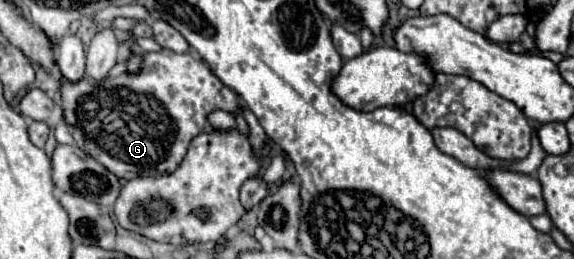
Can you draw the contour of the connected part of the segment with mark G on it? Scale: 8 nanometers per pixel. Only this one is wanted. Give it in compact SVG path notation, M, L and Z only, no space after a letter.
M161 49L159 53L143 53L145 65L139 75L127 73L125 61L119 61L103 81L93 81L89 77L79 83L65 83L61 87L61 109L71 127L71 135L75 143L93 159L99 159L109 171L113 171L119 179L133 179L139 175L155 177L163 173L171 173L177 169L181 159L187 153L187 145L201 131L213 131L207 121L207 113L215 109L223 111L239 111L239 97L223 85L211 69L193 53L175 53L169 49Z

